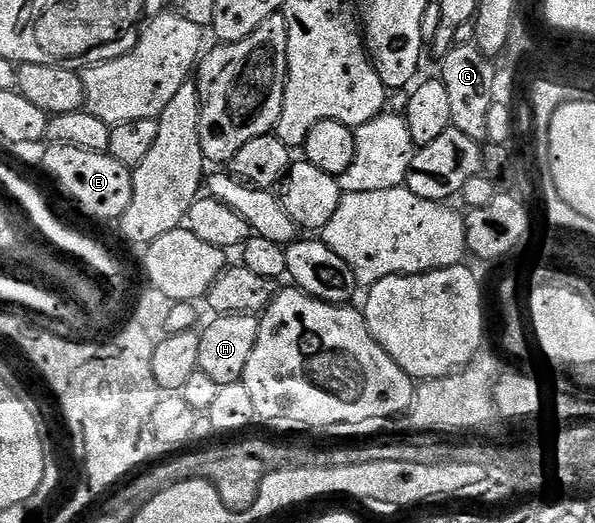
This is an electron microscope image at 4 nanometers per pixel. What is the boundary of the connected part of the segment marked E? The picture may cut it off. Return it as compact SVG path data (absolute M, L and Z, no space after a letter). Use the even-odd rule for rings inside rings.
M48 145L43 154L43 166L47 174L88 214L91 218L100 218L107 222L110 218L122 219L123 213L133 200L132 167L113 160L109 153L85 152L85 148Z

